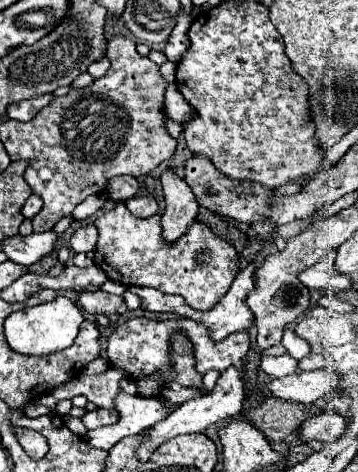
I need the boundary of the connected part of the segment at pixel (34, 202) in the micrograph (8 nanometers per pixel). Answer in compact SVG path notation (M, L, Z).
M32 194L32 196L24 202L24 206L22 206L22 216L24 216L24 218L32 218L40 208L42 208L42 200L40 200L36 194Z

